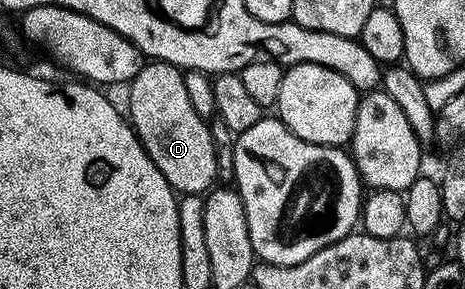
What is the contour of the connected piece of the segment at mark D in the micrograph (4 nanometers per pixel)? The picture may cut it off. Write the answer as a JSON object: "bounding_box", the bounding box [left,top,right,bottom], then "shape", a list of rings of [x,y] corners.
{"bounding_box":[128,60,218,196],"shape":[[[162,60],[143,63],[142,69],[135,74],[134,79],[128,85],[130,91],[130,112],[128,119],[131,128],[142,143],[142,149],[152,158],[156,170],[164,174],[168,186],[175,193],[196,196],[206,194],[215,187],[214,179],[218,176],[218,156],[214,153],[214,136],[210,133],[208,125],[202,121],[200,113],[194,109],[194,100],[182,81],[183,69],[166,64]]]}

